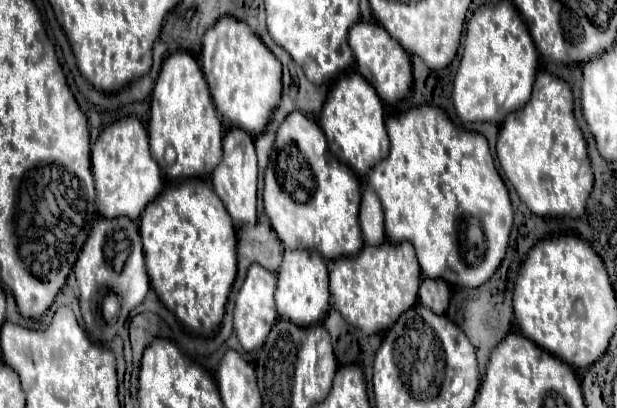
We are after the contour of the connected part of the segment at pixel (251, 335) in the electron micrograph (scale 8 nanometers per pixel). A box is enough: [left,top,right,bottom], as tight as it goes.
[234,264,278,350]

